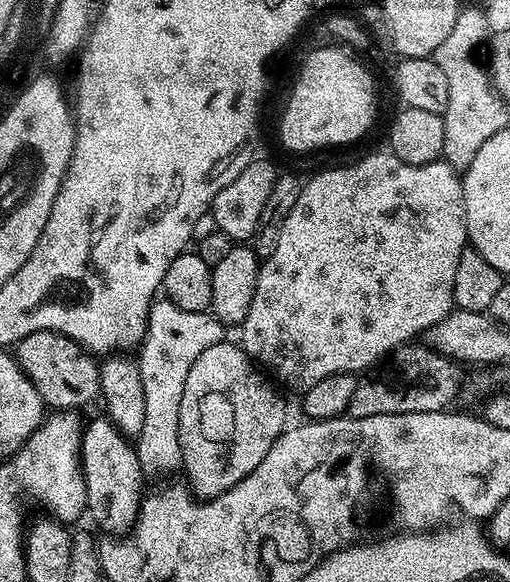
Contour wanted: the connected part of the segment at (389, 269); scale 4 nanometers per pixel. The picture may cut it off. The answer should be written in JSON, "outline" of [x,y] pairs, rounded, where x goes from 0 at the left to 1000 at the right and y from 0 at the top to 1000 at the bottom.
{"outline":[[[767,263],[753,265],[716,266],[686,287],[653,287],[647,294],[625,296],[616,308],[600,306],[586,332],[586,345],[578,345],[571,366],[563,366],[547,393],[547,414],[539,414],[531,442],[518,445],[506,457],[500,510],[492,510],[492,531],[484,531],[484,545],[473,553],[469,589],[488,615],[510,625],[545,660],[561,658],[563,663],[576,665],[582,675],[596,675],[610,662],[633,655],[633,648],[649,648],[657,641],[688,644],[722,639],[776,596],[816,584],[837,564],[869,552],[880,543],[880,536],[890,533],[892,462],[900,457],[900,435],[908,435],[920,407],[912,385],[906,302],[882,280],[871,277],[837,284],[798,284]]]}

